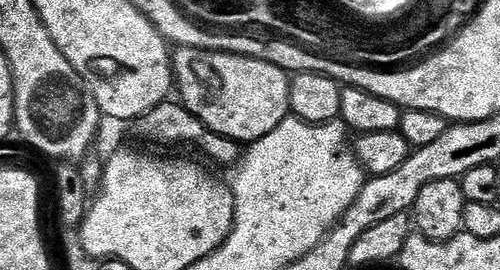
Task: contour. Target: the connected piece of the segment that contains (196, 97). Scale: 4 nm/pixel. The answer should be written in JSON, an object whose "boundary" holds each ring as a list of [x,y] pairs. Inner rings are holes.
{"boundary":[[[186,46],[175,51],[172,72],[178,94],[180,90],[179,101],[203,124],[204,129],[213,130],[215,134],[232,138],[241,144],[251,144],[266,136],[266,132],[274,132],[274,128],[278,128],[278,124],[282,124],[282,120],[289,117],[289,75],[266,60]]]}

